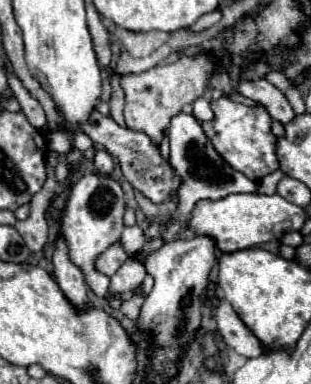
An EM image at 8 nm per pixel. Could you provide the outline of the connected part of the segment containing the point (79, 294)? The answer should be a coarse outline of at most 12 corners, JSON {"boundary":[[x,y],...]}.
{"boundary":[[62,235],[56,239],[54,275],[78,311],[90,307],[80,269],[68,259]]}

